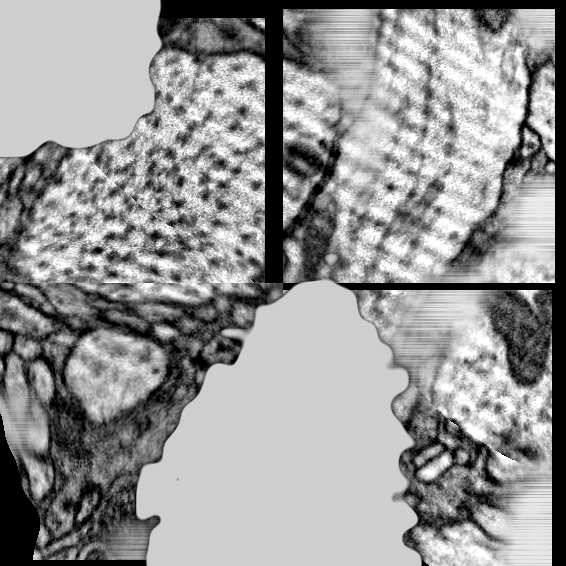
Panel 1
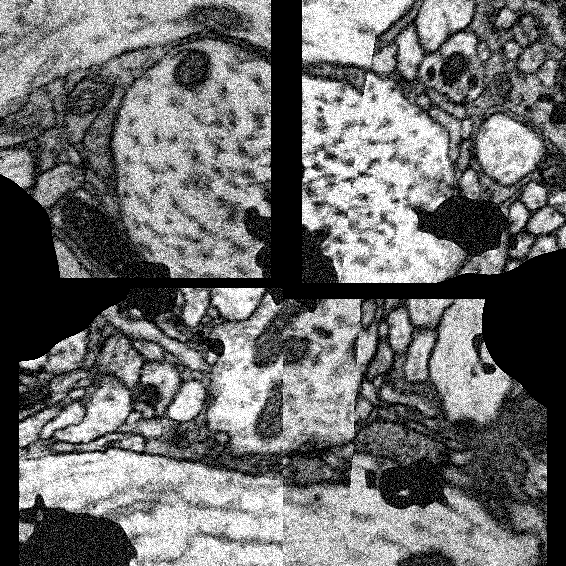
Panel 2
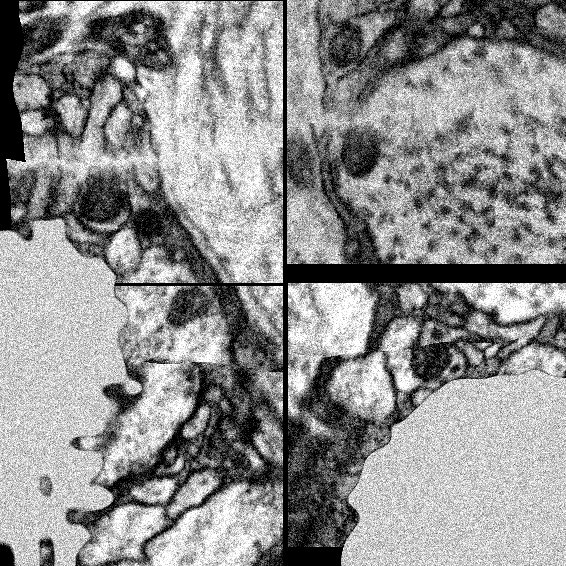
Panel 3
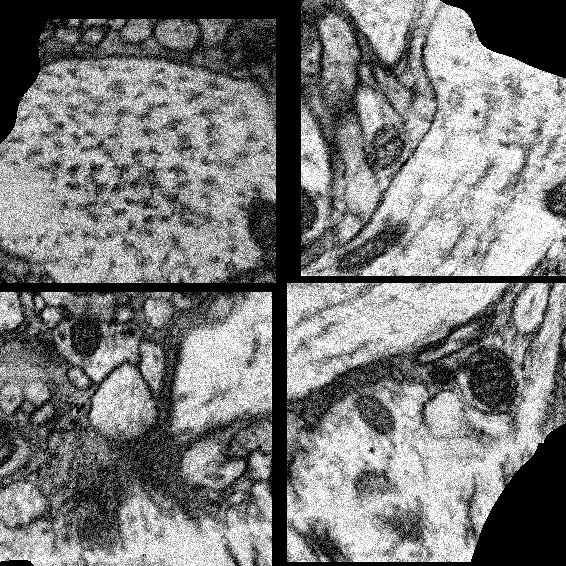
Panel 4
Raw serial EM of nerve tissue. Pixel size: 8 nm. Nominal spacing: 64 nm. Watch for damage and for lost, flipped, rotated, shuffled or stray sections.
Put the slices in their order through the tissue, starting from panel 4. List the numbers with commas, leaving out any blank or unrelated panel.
4, 3, 2, 1

